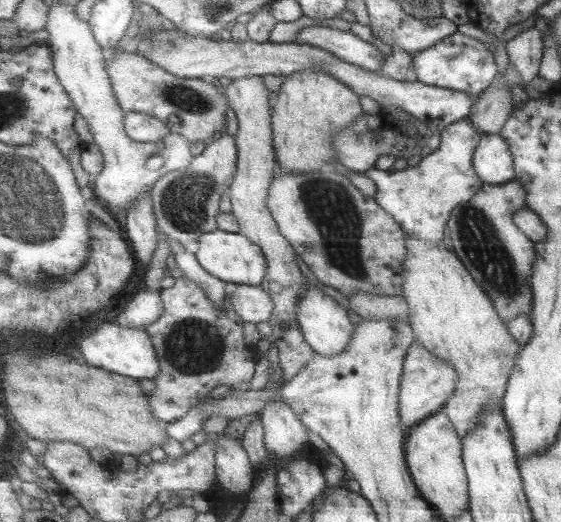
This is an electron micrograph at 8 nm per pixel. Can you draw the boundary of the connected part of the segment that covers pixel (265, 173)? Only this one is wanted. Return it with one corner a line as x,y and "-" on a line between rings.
263,75
238,78
226,90
240,125
237,134
237,144
240,148
239,170
236,181
230,189
233,212
240,220
241,232
250,236
254,243
262,246
269,259
269,274
263,286
273,295
277,303
270,323
275,330
273,338
277,340
282,373
286,373
286,380
290,381
308,368
308,364
316,358
317,352
306,339
306,335
302,333
302,324
298,317
299,305
309,289
308,275
302,271
298,263
299,253
290,239
282,233
280,224
269,204
271,187
276,181
277,167
280,164
273,124
275,101
272,99
272,90
268,87

